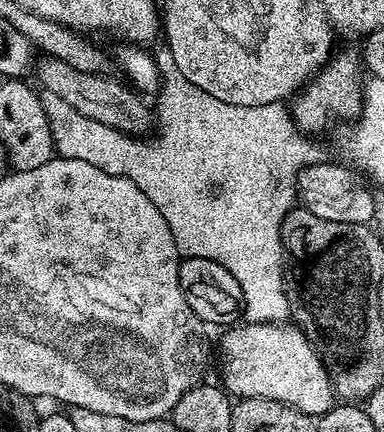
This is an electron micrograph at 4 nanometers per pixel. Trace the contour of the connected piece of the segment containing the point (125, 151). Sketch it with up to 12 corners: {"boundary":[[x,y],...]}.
{"boundary":[[164,70],[157,134],[42,92],[54,154],[131,179],[182,258],[288,322],[283,173],[322,160],[284,104]]}

